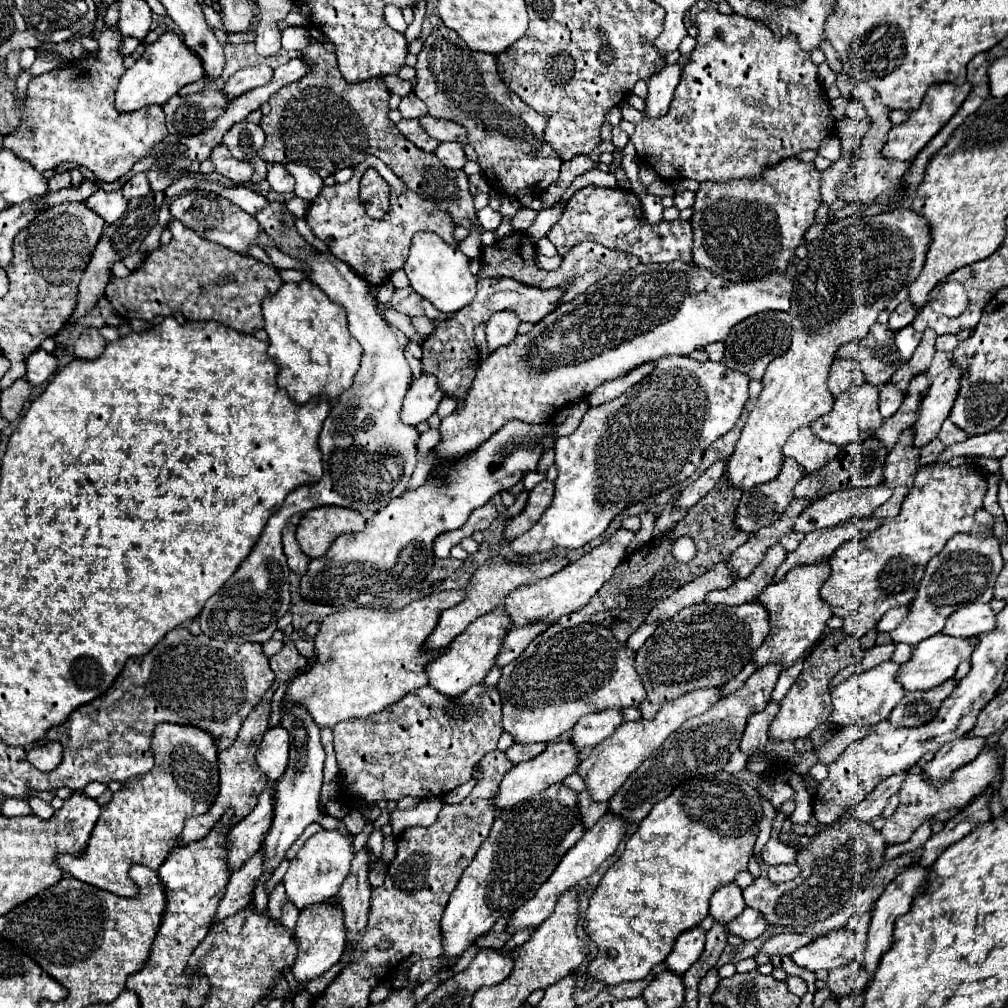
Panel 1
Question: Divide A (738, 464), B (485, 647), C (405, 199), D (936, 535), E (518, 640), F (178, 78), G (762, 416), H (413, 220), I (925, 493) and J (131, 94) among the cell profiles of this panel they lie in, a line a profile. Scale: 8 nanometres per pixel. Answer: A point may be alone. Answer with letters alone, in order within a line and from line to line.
A G
B
C H
D I
E
F J

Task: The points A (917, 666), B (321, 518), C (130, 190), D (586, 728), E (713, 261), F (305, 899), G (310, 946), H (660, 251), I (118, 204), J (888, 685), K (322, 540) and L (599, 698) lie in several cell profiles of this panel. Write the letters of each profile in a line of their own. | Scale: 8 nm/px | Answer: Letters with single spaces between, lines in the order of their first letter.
A
B K
C
D
E
F
G
H
I
J
L

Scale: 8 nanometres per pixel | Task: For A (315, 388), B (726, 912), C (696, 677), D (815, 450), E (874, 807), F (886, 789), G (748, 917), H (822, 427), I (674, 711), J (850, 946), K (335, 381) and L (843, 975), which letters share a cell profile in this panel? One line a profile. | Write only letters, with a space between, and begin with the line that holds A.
A K
B
C
D
E F
G
H
I
J
L

